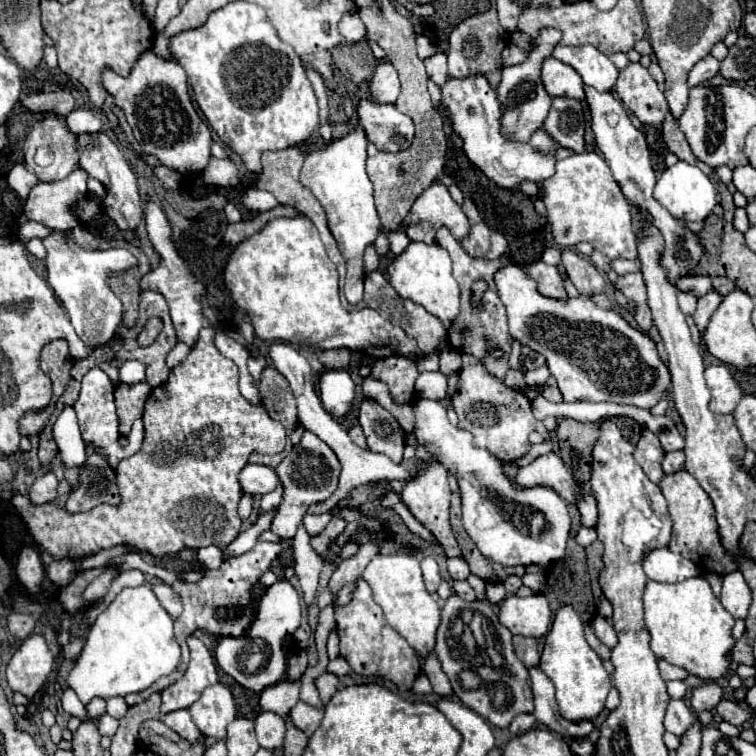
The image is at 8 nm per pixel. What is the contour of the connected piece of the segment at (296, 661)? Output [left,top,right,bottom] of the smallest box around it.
[287,651,307,681]

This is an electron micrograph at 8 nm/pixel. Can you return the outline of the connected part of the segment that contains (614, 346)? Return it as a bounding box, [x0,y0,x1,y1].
[495,265,671,409]

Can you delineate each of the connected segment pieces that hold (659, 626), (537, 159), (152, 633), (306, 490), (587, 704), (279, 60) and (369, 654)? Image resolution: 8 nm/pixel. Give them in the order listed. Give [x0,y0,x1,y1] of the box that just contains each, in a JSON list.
[[645,577,735,679],[441,75,555,189],[67,586,181,704],[271,431,341,537],[539,605,611,721],[171,1,319,181],[335,579,421,691]]

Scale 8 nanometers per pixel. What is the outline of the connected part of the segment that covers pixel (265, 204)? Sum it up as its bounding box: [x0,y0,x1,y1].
[243,187,279,211]

